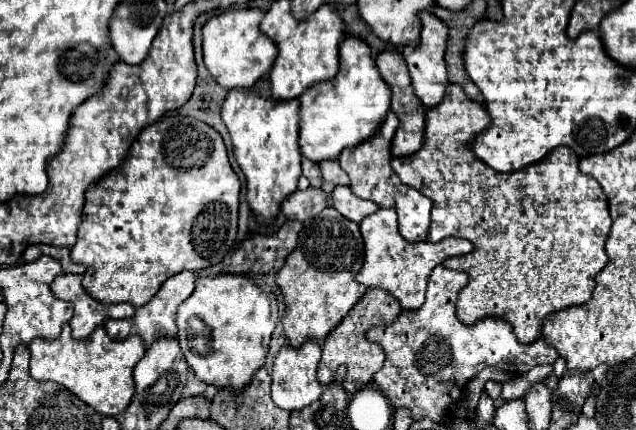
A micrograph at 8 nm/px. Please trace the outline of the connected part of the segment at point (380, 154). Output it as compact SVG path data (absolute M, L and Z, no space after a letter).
M392 111L388 113L386 121L380 125L380 129L366 139L364 143L360 143L354 149L342 151L340 153L340 167L346 171L346 175L350 177L350 189L354 195L358 195L360 199L368 199L374 201L378 207L390 207L396 209L398 213L398 223L400 223L400 235L408 241L408 243L416 243L416 241L424 241L426 233L428 233L428 225L430 225L430 207L432 201L424 195L420 195L418 191L414 191L412 187L400 183L398 175L392 173L390 169L390 141L396 133L398 127L398 119L396 115L392 115Z

